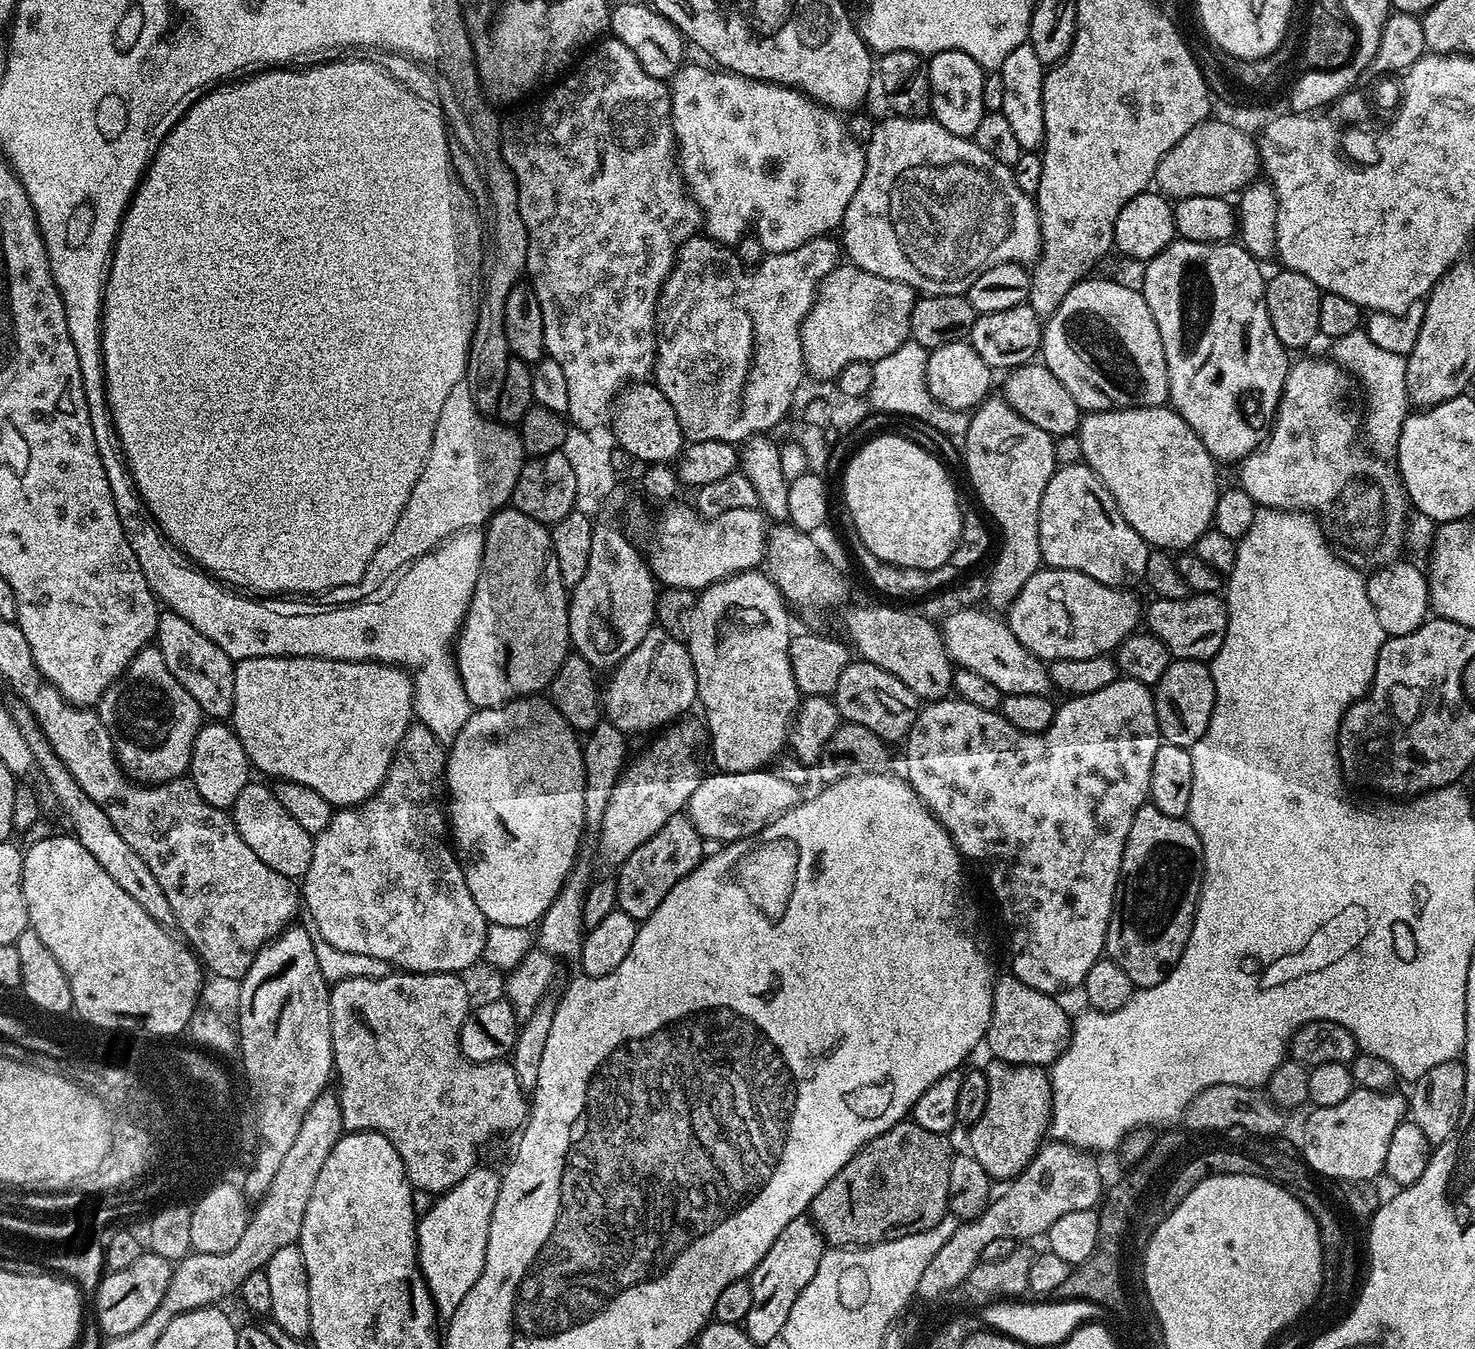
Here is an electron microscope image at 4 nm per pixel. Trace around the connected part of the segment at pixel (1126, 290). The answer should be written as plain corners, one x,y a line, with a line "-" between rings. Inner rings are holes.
1085,278
1076,284
1062,298
1062,306
1054,310
1054,314
1047,317
1044,324
1044,338
1042,341
1042,362
1070,390
1070,398
1085,413
1090,412
1113,412
1123,408
1163,408
1169,403
1168,391
1170,390
1170,378
1168,377
1168,367
1166,366
1166,350
1162,350
1162,334
1158,334
1158,322
1154,322
1154,314
1150,314
1150,306
1146,306
1146,298
1139,287
1131,288
1128,284
1119,284
1116,280
1092,280

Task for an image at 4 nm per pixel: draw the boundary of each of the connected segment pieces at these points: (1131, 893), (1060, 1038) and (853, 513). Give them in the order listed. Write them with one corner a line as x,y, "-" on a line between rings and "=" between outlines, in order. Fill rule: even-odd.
1151,802
1143,804
1138,814
1134,814
1134,822
1130,822
1130,834
1126,838
1122,854
1120,883
1116,885
1116,901
1104,943
1107,959
1122,966
1122,970
1130,974
1130,982
1136,988
1149,988
1162,982
1178,962
1190,938
1203,878
1204,851
1194,826
1187,819
1162,814
1162,810
1158,810
=
1005,974
992,986
992,1013
986,1048
995,1059
1007,1064
1050,1066
1062,1055
1072,1038
1073,1021
1055,995
1026,986
1017,976
=
907,435
876,436
852,456
844,468
844,504
848,507
851,527
866,542
866,550
891,564
907,568
937,568
953,559
952,551
961,543
964,517
956,488
948,477
949,469

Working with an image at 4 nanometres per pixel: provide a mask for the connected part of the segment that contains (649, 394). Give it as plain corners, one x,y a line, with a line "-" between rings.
633,382
617,396
610,427
617,445
628,450
636,462
644,460
645,465
671,465
686,443
674,406
666,402
666,394
662,394
662,390
652,382

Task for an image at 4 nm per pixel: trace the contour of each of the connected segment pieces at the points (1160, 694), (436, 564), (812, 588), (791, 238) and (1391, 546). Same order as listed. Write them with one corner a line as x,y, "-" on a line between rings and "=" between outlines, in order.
1173,659
1166,666
1166,674
1154,686
1156,717
1161,741
1165,744
1192,749
1206,734
1216,705
1216,687
1211,667
1203,660
=
140,508
116,509
128,536
130,550
134,550
134,558
138,558
138,566
142,566
142,574
146,574
146,582
151,586
157,601
165,609
182,614
182,618
186,618
194,630
202,630
202,634
206,634
206,638
210,638
210,642
221,648
233,662
259,656
317,656
323,660
374,660
377,664
394,664
404,669
412,680
412,711
415,719
424,724
440,744
451,746
454,738
458,738
462,731
462,726
466,726
474,709
470,698
466,698
462,678
456,669
454,641
464,624
464,615
468,612
470,598
478,582
478,570
482,566
484,534
480,528
458,530
443,540
433,552
413,560
379,598
359,600
357,604
328,606
323,609
325,612
288,613
263,604
260,601
263,599
227,587
212,588
213,581
209,579
209,573
192,566
184,568
184,553
162,535
153,520
140,520
=
777,523
768,534
766,568
791,607
808,610
834,608
846,598
844,576
841,571
833,568
826,552
823,552
812,539
809,533
798,530
792,524
=
688,62
683,68
679,68
670,81
672,129
676,135
680,172
684,175
684,186
688,189
689,196
700,208
703,231
719,244
735,246
751,229
762,242
765,253
768,254
798,250
798,246
814,238
835,233
835,228
837,231
843,225
846,206
850,206
850,198
854,198
854,190
858,190
858,182
862,182
862,174
866,166
865,145
848,133
845,121
833,109
819,104
811,96
796,88
788,88
785,84
767,84
765,80
751,80
727,70
715,71
711,72
700,64
=
1328,358
1300,360
1297,364
1295,361
1286,374
1284,393
1276,408
1274,427
1268,434
1266,447
1239,461
1238,484
1261,508
1284,508
1287,512
1306,512
1317,517
1329,541
1352,551
1353,568
1375,570
1401,559
1404,535
1408,532
1410,501
1395,467
1385,457
1356,445
1365,415
1362,388
1351,372

